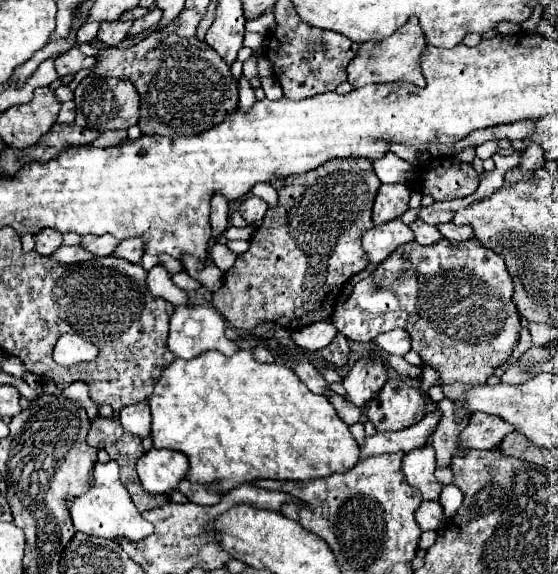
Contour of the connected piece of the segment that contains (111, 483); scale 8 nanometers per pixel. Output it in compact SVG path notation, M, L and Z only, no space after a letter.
M114 461L108 463L96 463L94 465L94 485L88 493L76 497L70 501L70 515L76 531L102 537L102 539L130 539L130 541L142 541L144 537L152 535L154 527L140 515L140 511L134 507L128 489L120 481L120 467Z

